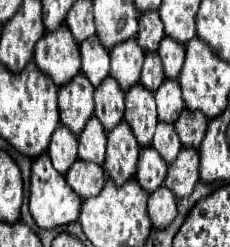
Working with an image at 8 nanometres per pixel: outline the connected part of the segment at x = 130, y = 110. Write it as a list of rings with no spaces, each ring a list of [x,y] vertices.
[[[141,84],[125,92],[125,122],[131,126],[137,142],[145,148],[151,146],[153,132],[157,126],[155,96]]]

